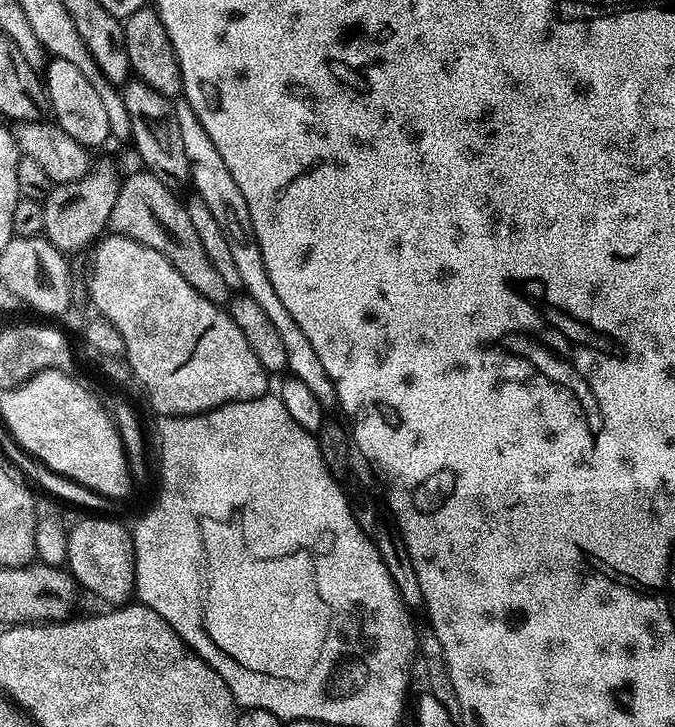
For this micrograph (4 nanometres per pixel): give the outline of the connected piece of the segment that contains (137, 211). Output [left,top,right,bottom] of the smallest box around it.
[108,170,230,306]

